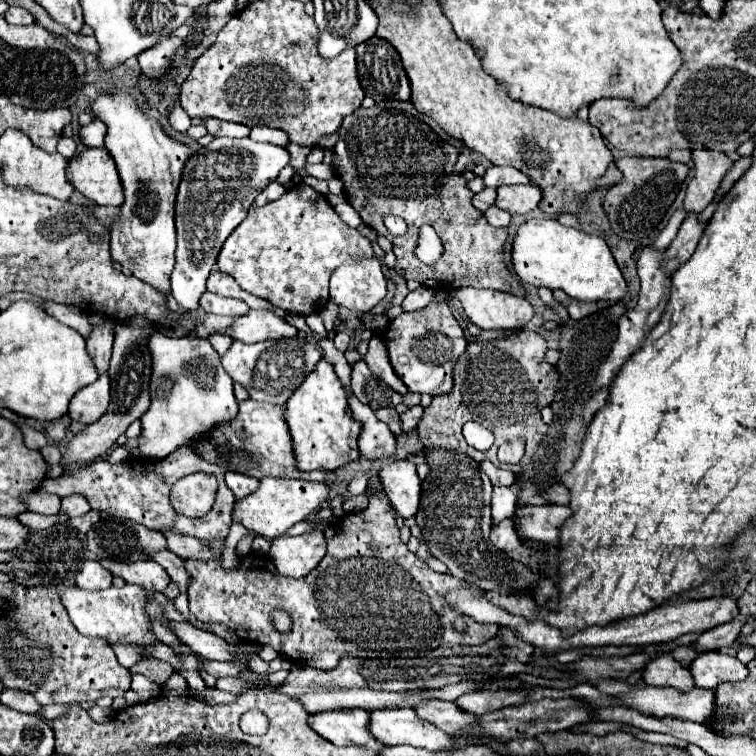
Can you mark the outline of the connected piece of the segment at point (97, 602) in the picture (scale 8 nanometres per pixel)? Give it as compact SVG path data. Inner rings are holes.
M125 584L123 588L111 586L111 588L99 590L99 592L87 592L87 590L71 586L69 590L65 590L61 600L69 612L71 622L75 624L75 628L81 634L93 636L93 638L103 638L107 644L139 646L143 650L145 658L151 658L151 654L147 654L145 648L153 646L157 642L157 636L153 634L151 620L145 612L145 604L149 602L149 596L147 596L147 592L143 592L143 588Z

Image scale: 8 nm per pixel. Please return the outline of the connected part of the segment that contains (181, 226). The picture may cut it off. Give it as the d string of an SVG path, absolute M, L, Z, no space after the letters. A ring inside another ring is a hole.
M215 138L209 146L197 148L189 156L177 188L177 264L171 274L171 295L181 309L195 311L199 308L199 298L207 290L207 278L223 242L245 220L257 194L263 192L287 164L287 148L253 142L251 138Z

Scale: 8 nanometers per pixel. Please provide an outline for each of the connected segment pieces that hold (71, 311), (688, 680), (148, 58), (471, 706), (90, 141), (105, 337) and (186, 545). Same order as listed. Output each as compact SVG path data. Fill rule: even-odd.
M45 301L44 308L47 314L77 330L85 339L89 337L92 331L92 325L89 323L87 316L77 307Z
M659 656L647 664L645 674L649 674L649 686L669 686L679 692L689 692L695 682L689 670L683 670L671 656Z
M165 36L155 46L143 50L139 54L139 66L141 66L143 74L147 74L151 78L157 78L163 72L167 72L171 56L175 54L175 48L179 46L179 42L181 40L175 38L175 36Z
M481 690L481 692L471 692L463 694L461 698L455 700L463 712L471 712L475 716L501 710L513 704L523 704L527 700L525 692L505 692L505 690Z
M93 118L93 122L91 124L87 124L87 126L83 126L81 130L79 130L79 136L81 136L81 142L85 144L85 146L103 146L103 138L105 138L105 124L101 122L101 120L97 120L97 118Z
M103 320L99 326L93 328L91 338L87 340L87 352L99 374L105 374L109 368L111 348L113 348L113 322Z
M165 534L167 536L167 544L169 550L185 560L213 560L215 554L213 550L205 544L205 554L203 554L203 542L191 536L183 536L183 534Z

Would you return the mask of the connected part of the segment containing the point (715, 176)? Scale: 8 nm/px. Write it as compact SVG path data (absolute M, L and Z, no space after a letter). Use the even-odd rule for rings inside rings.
M695 150L693 162L695 162L695 176L687 186L687 196L683 202L687 216L699 214L707 208L707 204L715 196L715 190L719 188L721 178L733 166L733 162L723 152L711 152L711 150Z

